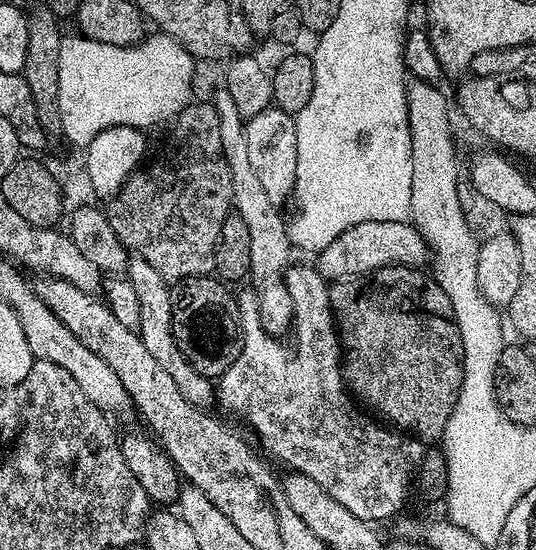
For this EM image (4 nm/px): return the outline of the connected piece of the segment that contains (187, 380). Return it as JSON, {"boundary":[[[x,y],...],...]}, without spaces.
{"boundary":[[[130,255],[127,278],[135,286],[135,294],[139,294],[139,335],[143,346],[147,346],[149,353],[155,357],[155,362],[159,362],[159,366],[167,370],[167,375],[174,380],[175,386],[179,386],[179,394],[183,394],[187,402],[198,406],[209,406],[205,405],[209,403],[212,405],[215,400],[214,381],[208,376],[199,374],[195,366],[191,366],[191,362],[181,353],[181,348],[173,337],[171,318],[173,293],[170,285],[161,277],[159,270],[155,270],[155,266],[151,266],[151,262],[147,262],[142,256]]]}

